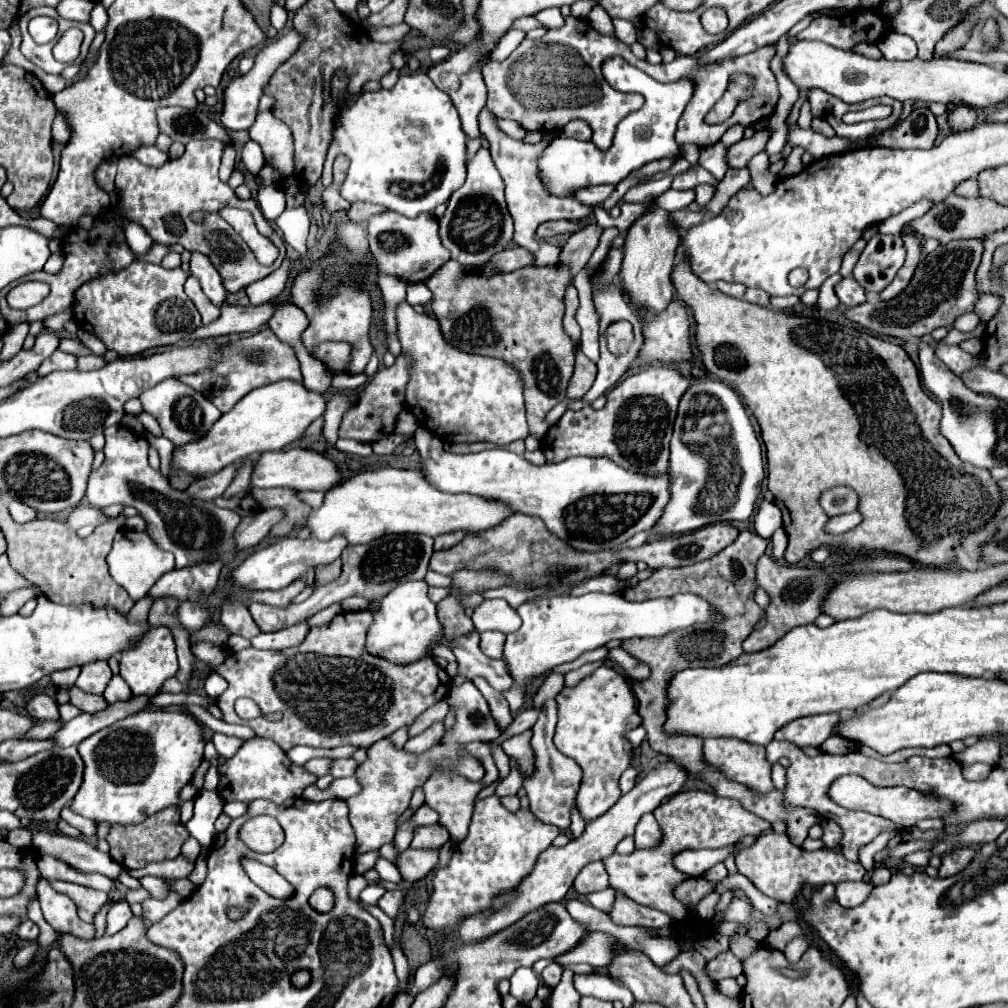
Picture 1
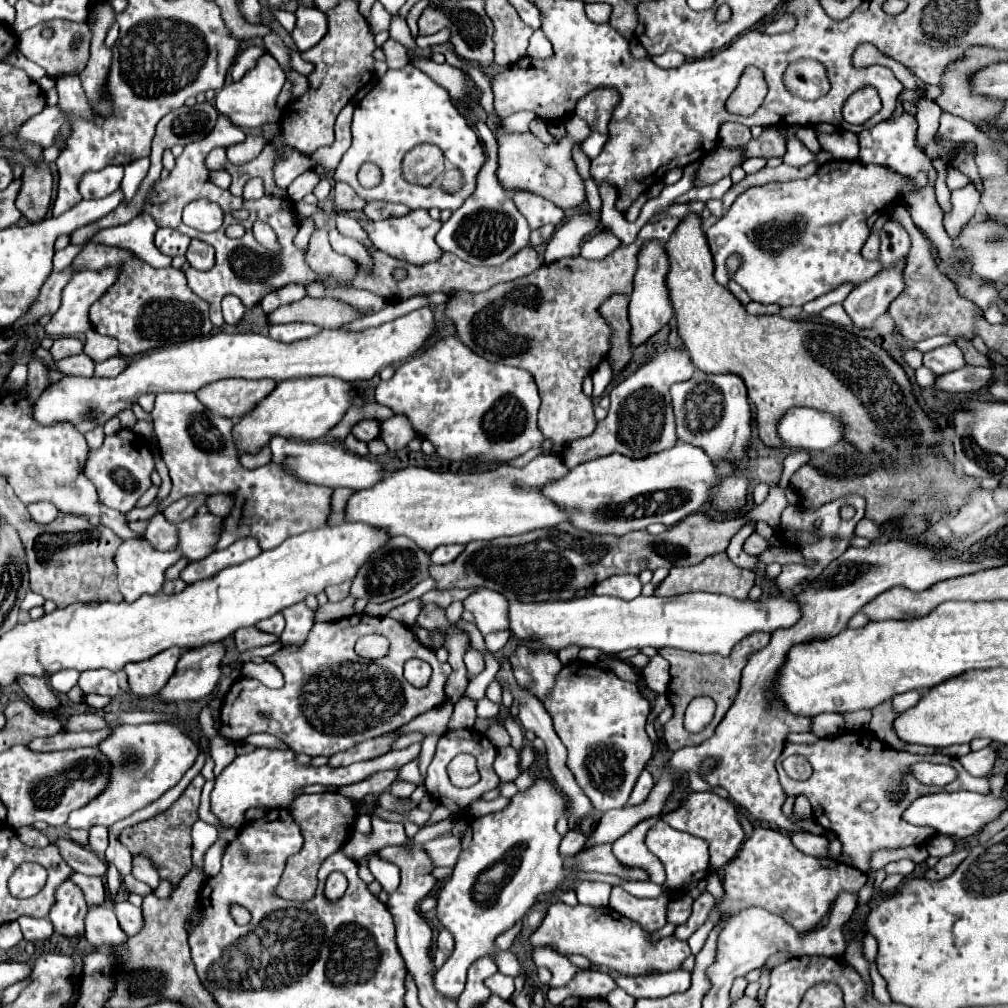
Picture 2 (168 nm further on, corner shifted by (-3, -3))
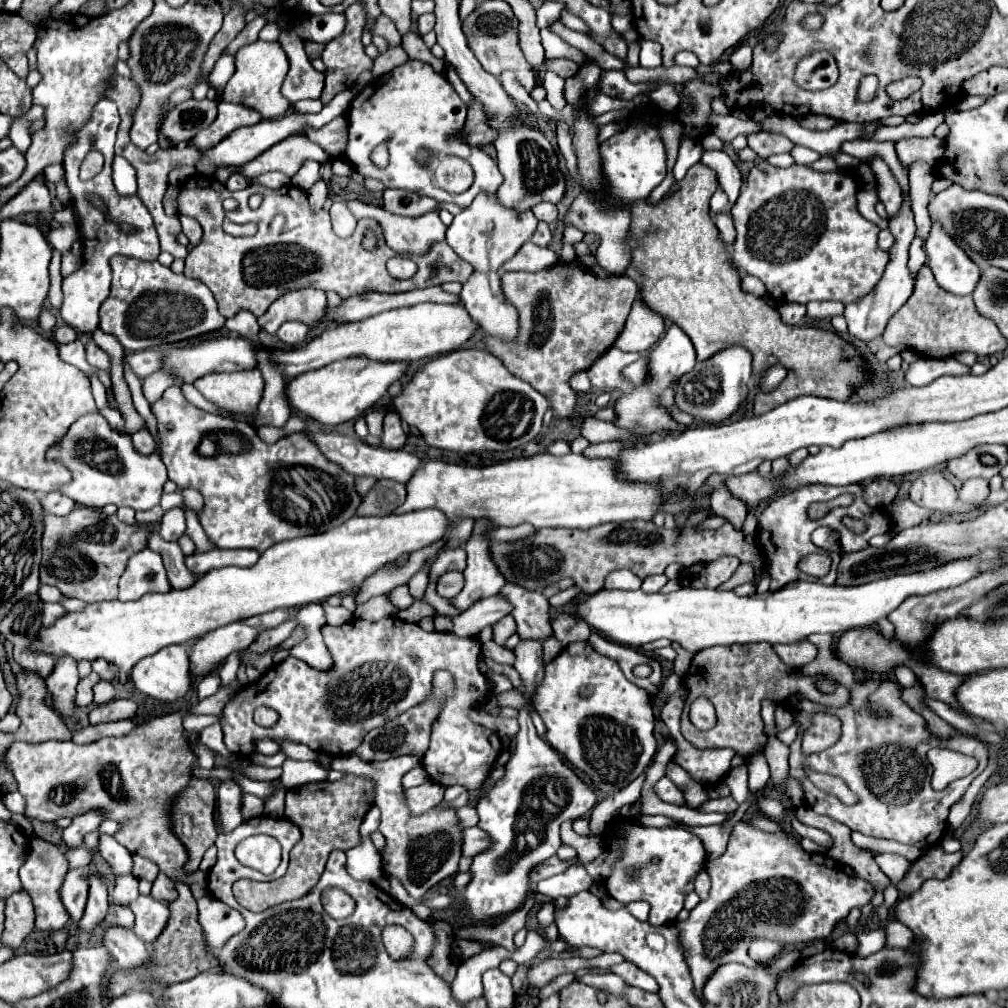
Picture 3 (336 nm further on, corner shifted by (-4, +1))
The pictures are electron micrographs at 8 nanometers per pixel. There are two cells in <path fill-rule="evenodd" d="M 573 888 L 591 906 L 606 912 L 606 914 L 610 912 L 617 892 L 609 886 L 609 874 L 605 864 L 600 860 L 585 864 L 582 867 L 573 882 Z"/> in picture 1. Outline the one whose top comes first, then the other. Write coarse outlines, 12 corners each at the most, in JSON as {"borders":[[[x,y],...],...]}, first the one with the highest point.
{"borders":[[[600,860],[585,864],[573,882],[581,897],[605,890],[609,874]],[[611,886],[583,896],[591,906],[610,912],[616,892]]]}

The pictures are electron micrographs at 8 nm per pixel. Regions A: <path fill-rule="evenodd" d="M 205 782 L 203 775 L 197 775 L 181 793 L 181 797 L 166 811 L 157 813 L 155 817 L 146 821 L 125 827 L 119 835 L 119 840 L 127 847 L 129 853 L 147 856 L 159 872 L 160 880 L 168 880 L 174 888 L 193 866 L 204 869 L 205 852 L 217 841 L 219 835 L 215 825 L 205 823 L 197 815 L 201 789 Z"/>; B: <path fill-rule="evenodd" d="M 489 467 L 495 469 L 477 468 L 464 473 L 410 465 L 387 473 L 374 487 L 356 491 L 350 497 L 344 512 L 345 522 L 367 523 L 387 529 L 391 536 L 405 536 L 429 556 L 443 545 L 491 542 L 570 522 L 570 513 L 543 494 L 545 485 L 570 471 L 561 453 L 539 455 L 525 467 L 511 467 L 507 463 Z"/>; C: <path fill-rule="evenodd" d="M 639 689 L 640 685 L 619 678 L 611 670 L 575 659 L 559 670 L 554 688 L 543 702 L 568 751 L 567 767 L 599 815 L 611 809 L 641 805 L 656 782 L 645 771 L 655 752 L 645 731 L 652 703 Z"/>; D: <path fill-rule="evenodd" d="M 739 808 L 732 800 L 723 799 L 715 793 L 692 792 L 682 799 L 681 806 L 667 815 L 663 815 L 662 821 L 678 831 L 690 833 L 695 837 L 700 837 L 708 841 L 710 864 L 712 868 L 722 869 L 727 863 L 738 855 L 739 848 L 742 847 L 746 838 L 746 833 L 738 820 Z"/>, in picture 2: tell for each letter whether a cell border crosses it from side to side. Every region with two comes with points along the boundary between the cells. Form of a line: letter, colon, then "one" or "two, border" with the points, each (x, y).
A: two, border (199, 819), (191, 827), (191, 863), (193, 865)
B: one
C: two, border (644, 771), (634, 782), (626, 800), (626, 805)
D: one

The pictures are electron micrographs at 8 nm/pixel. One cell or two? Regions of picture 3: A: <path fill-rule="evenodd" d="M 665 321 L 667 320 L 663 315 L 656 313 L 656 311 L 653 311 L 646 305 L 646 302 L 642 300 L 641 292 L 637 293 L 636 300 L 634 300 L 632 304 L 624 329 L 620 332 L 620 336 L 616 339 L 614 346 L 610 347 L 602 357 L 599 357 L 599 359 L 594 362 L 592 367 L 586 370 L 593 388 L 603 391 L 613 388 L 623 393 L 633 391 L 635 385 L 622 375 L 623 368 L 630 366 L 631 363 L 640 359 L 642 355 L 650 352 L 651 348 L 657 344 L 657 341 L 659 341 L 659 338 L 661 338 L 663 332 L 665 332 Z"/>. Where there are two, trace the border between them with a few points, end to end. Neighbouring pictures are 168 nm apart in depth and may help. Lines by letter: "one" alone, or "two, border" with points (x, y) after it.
A: two, border (614, 346), (622, 350), (637, 351), (641, 355)

